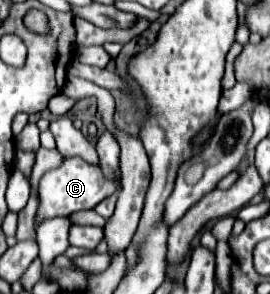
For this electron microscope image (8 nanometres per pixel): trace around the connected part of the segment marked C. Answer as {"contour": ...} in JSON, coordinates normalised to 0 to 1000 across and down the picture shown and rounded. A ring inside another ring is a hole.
{"contour":[[[293,531],[241,537],[219,571],[167,585],[152,605],[152,694],[144,694],[144,714],[130,735],[130,776],[159,748],[181,748],[204,735],[263,735],[270,721],[293,721],[293,714],[337,714],[374,680],[411,667],[419,653],[426,653],[426,639],[411,633],[411,619],[396,619],[381,605],[367,565],[330,558]]]}

